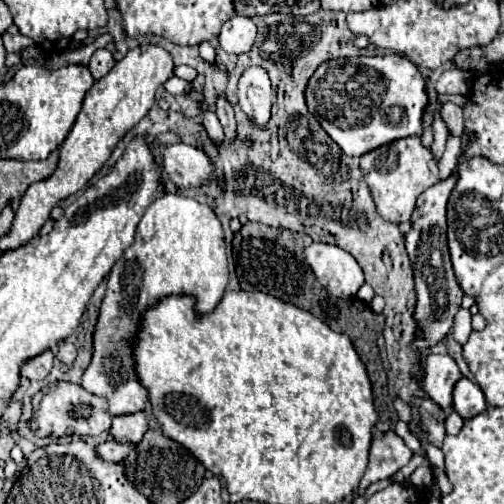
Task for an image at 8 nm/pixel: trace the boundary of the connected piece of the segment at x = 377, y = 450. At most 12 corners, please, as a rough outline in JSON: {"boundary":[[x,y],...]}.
{"boundary":[[387,431],[373,439],[357,493],[409,463],[411,449]]}

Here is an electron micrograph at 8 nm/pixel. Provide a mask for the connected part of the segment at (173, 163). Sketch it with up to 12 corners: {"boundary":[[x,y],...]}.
{"boundary":[[197,147],[163,149],[163,169],[177,187],[199,187],[213,165]]}

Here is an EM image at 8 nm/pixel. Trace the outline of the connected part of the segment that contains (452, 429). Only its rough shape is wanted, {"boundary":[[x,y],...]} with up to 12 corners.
{"boundary":[[453,411],[445,421],[447,435],[461,431],[463,419]]}

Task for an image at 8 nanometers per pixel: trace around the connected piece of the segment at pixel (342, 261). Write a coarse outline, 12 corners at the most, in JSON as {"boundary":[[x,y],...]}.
{"boundary":[[327,243],[303,253],[329,295],[355,297],[363,271],[353,255]]}

